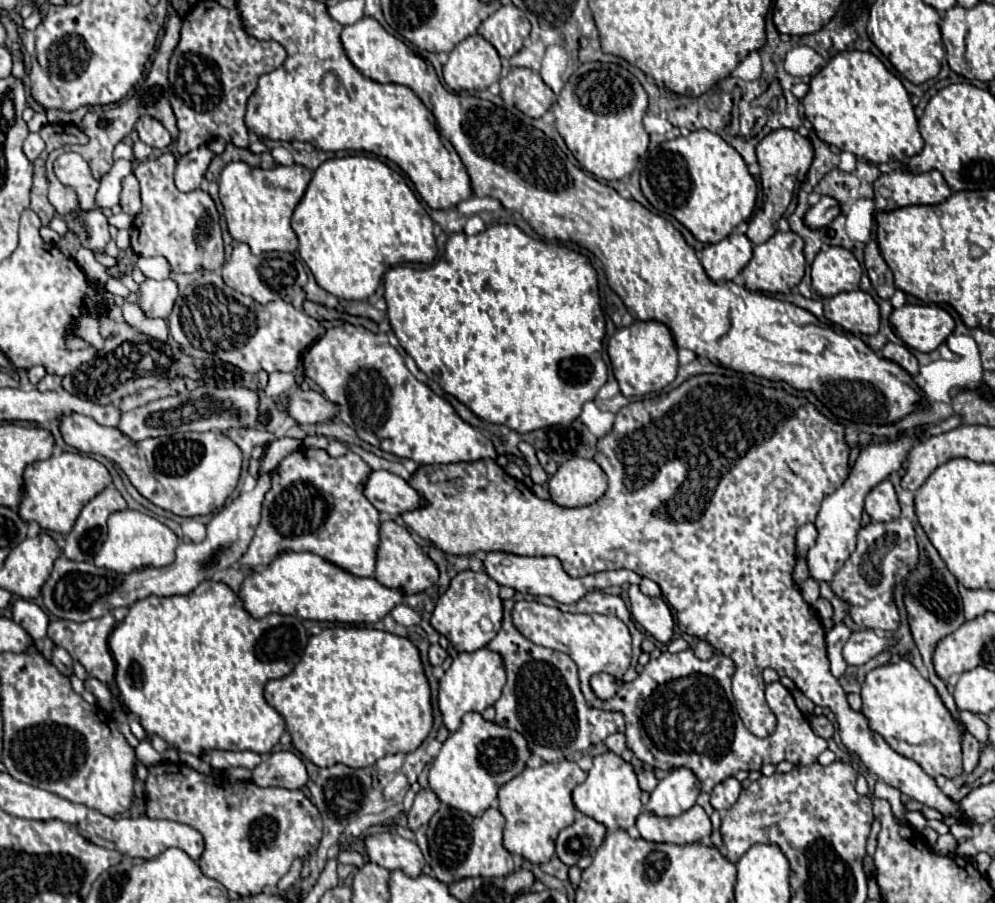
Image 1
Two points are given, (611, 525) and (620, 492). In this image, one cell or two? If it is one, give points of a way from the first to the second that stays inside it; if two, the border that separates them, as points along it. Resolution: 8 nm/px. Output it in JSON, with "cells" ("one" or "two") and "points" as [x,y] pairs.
{"cells":"one","points":[[616,509]]}

